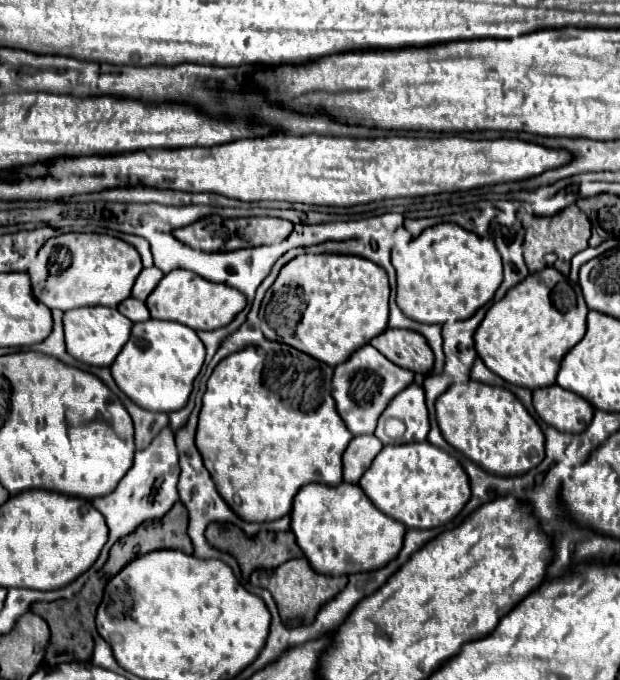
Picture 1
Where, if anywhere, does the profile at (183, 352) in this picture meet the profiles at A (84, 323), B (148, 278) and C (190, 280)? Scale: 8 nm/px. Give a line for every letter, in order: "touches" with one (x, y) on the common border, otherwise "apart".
A: touches (124, 345)
B: apart
C: touches (175, 321)

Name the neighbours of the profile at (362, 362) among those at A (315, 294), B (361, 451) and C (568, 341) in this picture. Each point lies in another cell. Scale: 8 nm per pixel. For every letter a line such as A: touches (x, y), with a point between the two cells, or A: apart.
A: touches (352, 354)
B: touches (363, 434)
C: apart

